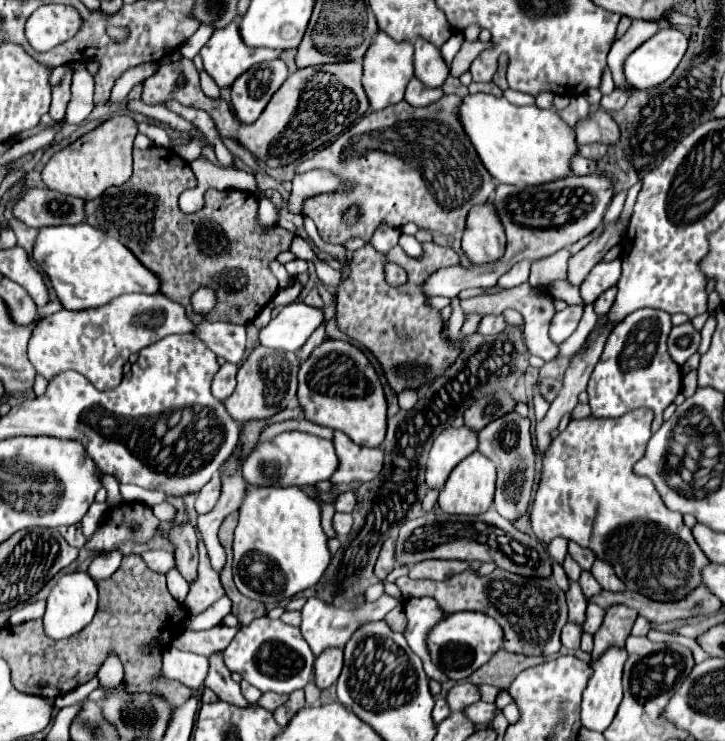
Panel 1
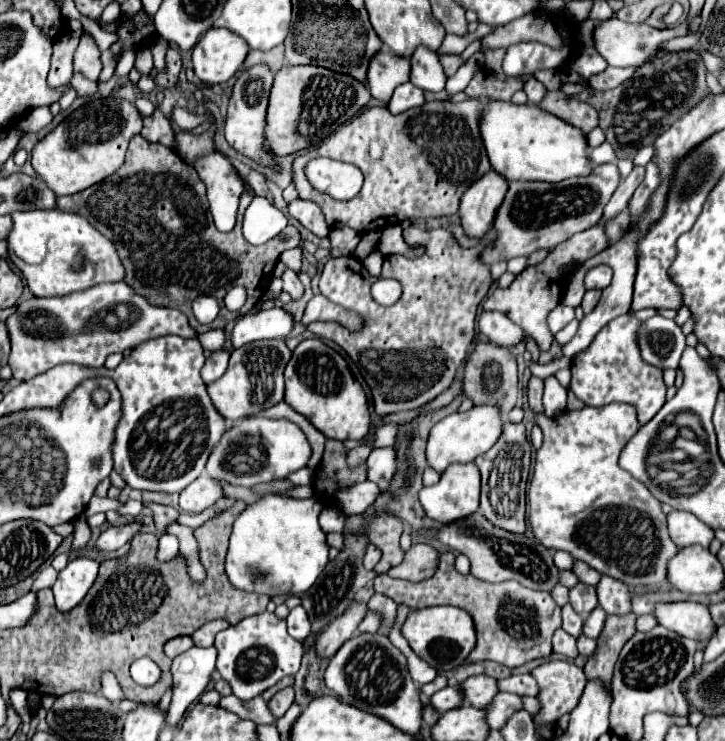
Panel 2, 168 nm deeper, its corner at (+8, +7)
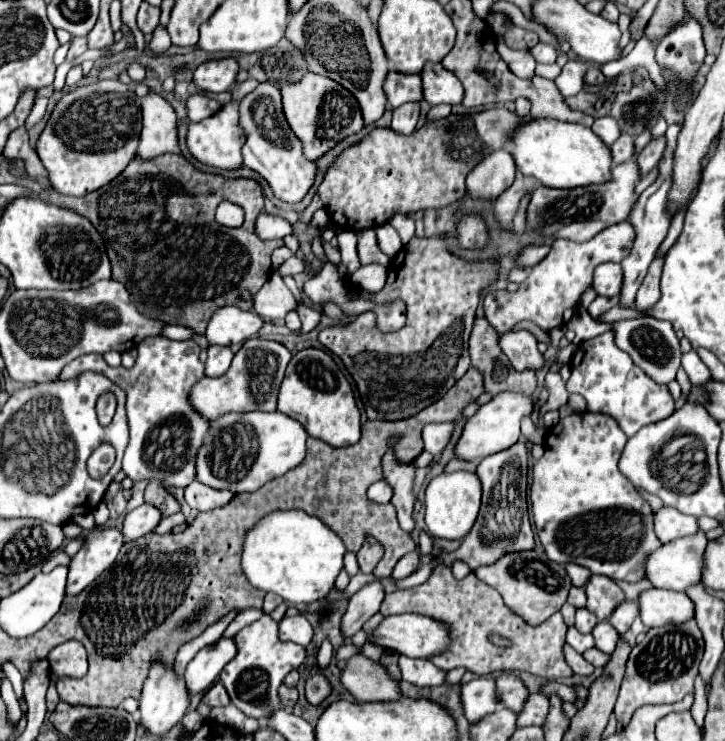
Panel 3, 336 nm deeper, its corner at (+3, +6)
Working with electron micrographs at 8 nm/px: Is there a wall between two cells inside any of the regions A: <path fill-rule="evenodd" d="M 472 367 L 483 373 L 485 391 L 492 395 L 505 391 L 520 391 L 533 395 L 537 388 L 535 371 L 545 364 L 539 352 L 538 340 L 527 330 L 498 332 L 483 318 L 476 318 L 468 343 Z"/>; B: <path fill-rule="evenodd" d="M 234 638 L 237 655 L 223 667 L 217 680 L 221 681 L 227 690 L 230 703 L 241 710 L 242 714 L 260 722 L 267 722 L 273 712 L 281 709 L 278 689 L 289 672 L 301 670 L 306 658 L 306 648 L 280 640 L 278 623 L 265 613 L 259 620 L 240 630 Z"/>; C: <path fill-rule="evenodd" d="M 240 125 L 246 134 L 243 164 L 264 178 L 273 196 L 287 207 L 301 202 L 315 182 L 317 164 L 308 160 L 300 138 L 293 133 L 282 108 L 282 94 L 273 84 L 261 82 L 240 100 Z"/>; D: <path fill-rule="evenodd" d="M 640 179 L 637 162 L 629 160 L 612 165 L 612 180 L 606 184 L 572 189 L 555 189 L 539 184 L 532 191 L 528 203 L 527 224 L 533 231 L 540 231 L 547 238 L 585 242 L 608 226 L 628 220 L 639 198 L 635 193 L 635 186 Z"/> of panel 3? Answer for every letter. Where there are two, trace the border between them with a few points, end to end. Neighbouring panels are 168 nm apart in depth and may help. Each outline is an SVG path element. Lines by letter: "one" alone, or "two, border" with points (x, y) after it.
A: two, border (500, 332), (498, 346), (510, 365), (518, 371), (525, 369), (532, 369), (534, 371)
B: one
C: one
D: one

